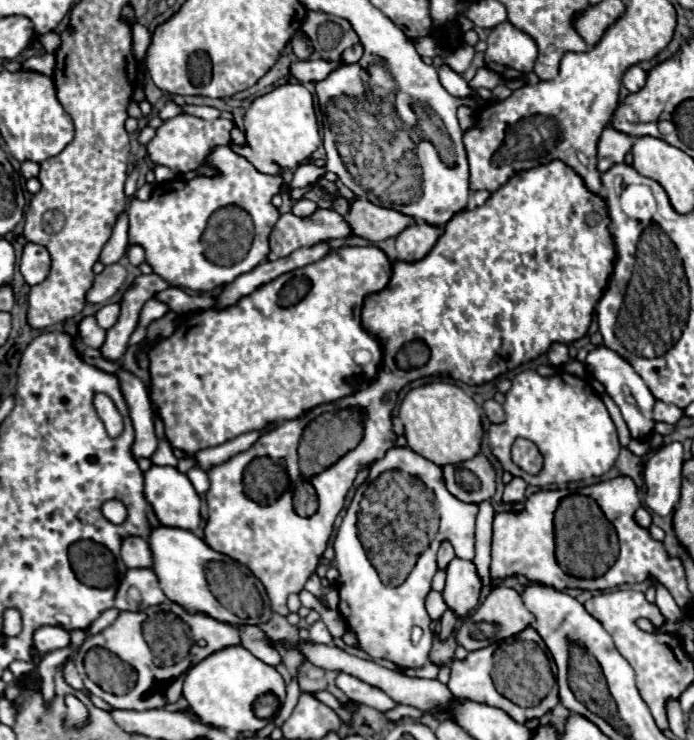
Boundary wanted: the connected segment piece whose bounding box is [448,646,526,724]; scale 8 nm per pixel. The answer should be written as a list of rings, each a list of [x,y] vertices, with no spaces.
[[[488,646],[482,650],[470,652],[464,660],[454,660],[450,666],[452,674],[450,674],[448,688],[456,698],[474,700],[486,706],[496,706],[506,714],[510,714],[514,720],[524,724],[526,722],[524,708],[516,706],[514,702],[498,694],[492,684],[492,678],[490,678],[492,654],[494,654],[494,646]]]

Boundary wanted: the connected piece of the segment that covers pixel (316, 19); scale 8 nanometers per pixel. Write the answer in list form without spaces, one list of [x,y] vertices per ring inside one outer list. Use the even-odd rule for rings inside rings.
[[[308,12],[302,22],[302,30],[324,60],[338,60],[346,48],[358,44],[358,36],[350,22],[330,14]]]

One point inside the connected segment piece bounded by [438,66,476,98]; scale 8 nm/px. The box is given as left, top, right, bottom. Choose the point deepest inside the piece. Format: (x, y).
(454, 83)

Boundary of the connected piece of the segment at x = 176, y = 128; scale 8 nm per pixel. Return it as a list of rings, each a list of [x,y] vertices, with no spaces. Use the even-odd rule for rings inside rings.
[[[176,116],[172,120],[166,120],[158,130],[152,142],[148,142],[148,156],[154,164],[168,166],[176,174],[184,174],[190,170],[196,170],[202,166],[216,146],[230,144],[230,130],[234,128],[232,120],[216,118],[212,122],[196,118],[196,116]]]

